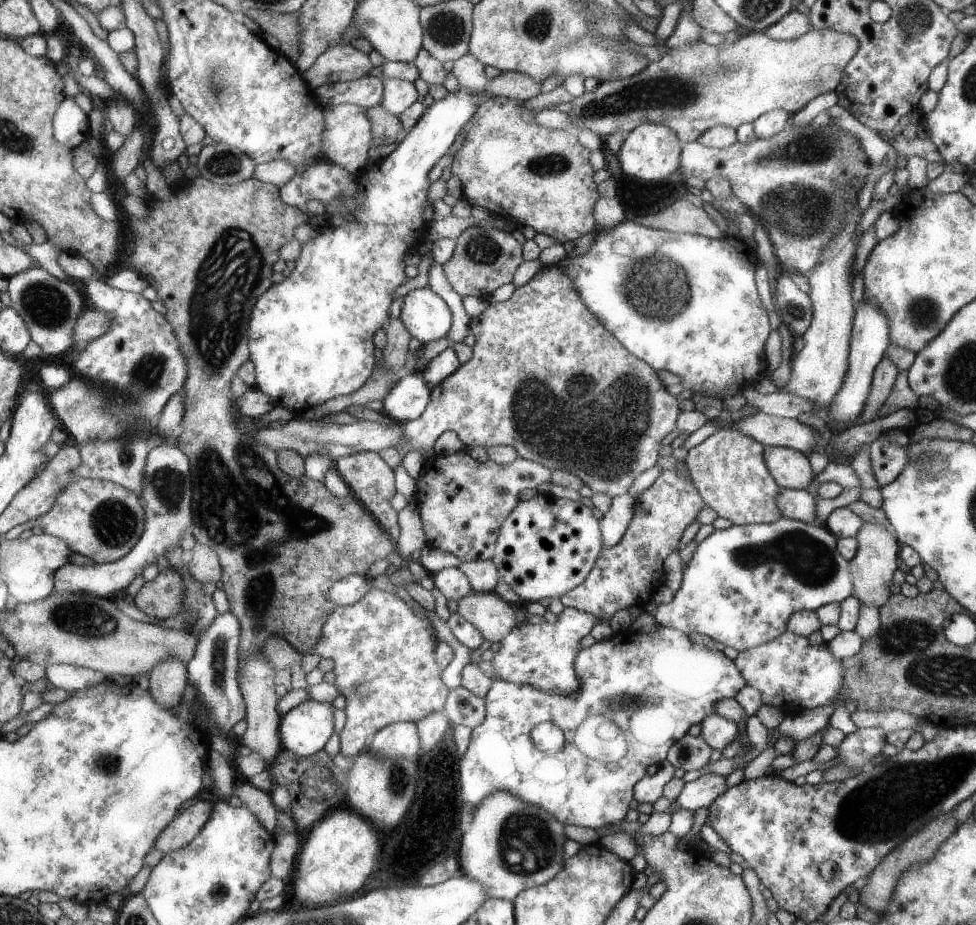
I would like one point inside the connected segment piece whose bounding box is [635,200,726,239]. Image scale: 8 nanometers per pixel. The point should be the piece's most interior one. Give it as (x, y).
(681, 217)

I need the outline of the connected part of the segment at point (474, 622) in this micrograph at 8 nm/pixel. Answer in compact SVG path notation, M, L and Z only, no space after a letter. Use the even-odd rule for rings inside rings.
M493 591L461 598L457 601L457 613L491 643L499 643L515 626L513 608Z

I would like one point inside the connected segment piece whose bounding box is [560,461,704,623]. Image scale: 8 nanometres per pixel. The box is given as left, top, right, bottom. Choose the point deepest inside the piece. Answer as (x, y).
(625, 575)

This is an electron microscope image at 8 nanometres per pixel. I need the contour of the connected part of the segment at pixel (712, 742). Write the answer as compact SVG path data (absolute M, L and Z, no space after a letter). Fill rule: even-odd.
M712 713L700 723L699 736L712 750L721 751L739 732L733 720Z

